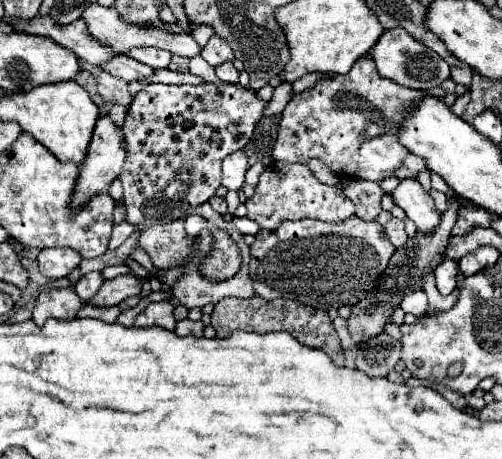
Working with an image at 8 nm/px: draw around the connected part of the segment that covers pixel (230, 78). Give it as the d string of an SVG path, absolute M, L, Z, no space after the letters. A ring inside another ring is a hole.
M222 63L216 67L216 75L224 83L238 83L238 71L232 63Z

